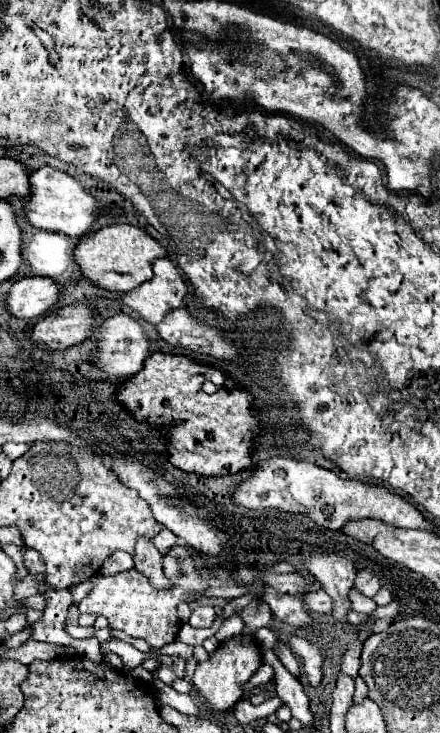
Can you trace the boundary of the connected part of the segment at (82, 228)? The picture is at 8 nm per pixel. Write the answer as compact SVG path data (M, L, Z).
M42 167L30 175L30 185L32 185L32 195L28 203L28 221L30 225L46 231L58 231L70 237L84 237L92 229L92 221L102 213L102 199L94 197L84 189L84 185L58 169L52 167Z

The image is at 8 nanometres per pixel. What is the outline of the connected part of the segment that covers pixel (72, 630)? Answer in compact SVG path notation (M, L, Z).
M65 625L65 630L77 639L94 637L94 627L82 627L79 625Z

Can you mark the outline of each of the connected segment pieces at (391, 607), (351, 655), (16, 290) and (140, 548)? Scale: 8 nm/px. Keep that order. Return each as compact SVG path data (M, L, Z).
M394 599L392 603L384 605L384 607L378 607L378 611L372 615L372 617L380 617L380 619L394 619L400 611L400 603Z
M354 643L346 651L346 655L342 659L342 673L346 673L352 679L356 679L358 677L358 669L360 669L360 643Z
M24 277L10 287L6 303L14 317L36 319L50 313L60 295L62 285L50 277Z
M138 537L136 543L136 553L134 553L134 567L144 573L146 577L150 577L150 581L154 583L154 587L158 589L166 589L170 587L168 579L162 573L162 555L158 553L158 549L154 547L152 539L146 537Z

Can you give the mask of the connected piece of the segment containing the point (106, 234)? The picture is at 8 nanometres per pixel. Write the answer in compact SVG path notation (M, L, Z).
M108 225L80 239L78 249L74 249L74 259L80 263L80 271L100 287L110 291L132 291L146 283L152 275L152 265L156 259L168 257L168 251L152 235L134 225Z

